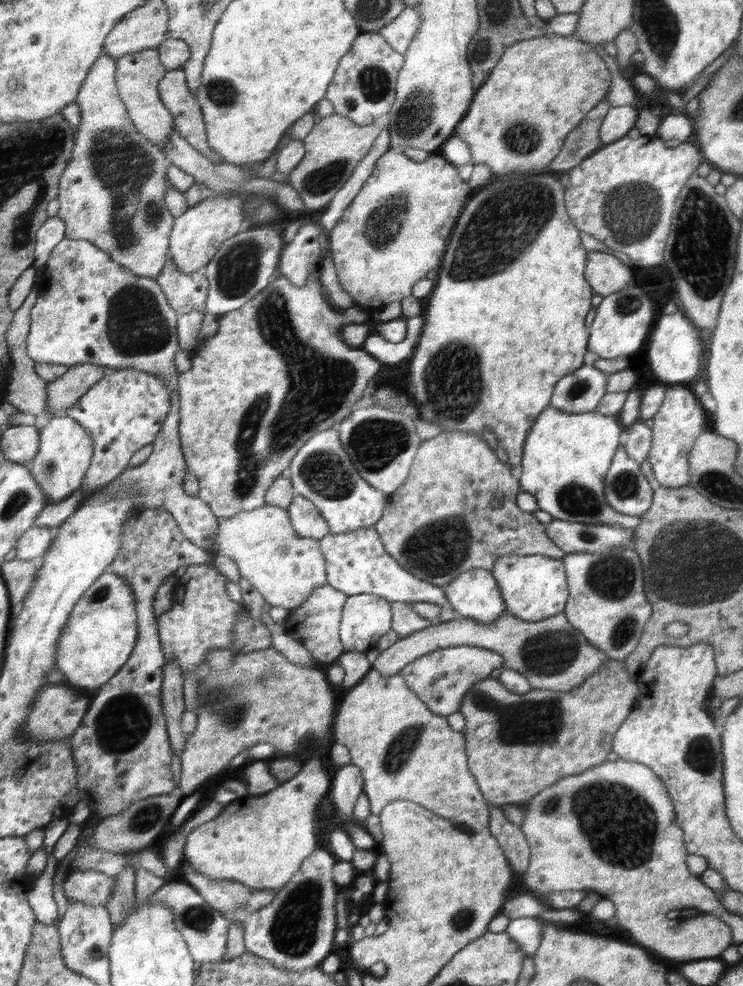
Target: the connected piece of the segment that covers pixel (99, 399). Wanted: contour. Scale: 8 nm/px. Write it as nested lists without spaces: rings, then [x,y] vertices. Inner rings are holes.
[[[123,369],[108,372],[66,414],[84,427],[93,440],[93,455],[82,482],[85,498],[106,488],[129,468],[133,454],[153,443],[172,409],[171,390],[149,372]]]

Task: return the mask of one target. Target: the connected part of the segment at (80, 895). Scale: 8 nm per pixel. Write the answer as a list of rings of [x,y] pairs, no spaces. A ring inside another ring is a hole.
[[[72,870],[65,878],[63,889],[68,901],[78,901],[84,905],[102,905],[106,907],[108,898],[114,893],[115,876],[100,871]]]

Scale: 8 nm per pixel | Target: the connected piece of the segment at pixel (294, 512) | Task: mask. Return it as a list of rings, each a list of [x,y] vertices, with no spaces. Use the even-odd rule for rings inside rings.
[[[296,494],[287,510],[298,536],[322,539],[330,533],[329,523],[310,499]]]

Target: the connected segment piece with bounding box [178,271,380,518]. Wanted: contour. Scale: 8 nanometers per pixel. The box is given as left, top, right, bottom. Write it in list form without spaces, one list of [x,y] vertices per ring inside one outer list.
[[[314,271],[305,280],[304,286],[300,286],[300,288],[294,286],[289,278],[277,273],[273,280],[269,282],[269,286],[256,294],[252,300],[246,302],[240,309],[232,310],[221,317],[216,334],[210,341],[206,341],[201,349],[195,349],[191,353],[192,368],[179,375],[179,414],[181,421],[178,430],[187,468],[196,475],[199,482],[197,496],[208,504],[216,517],[230,518],[242,511],[254,510],[265,505],[265,494],[268,492],[269,486],[281,476],[282,471],[289,466],[302,446],[316,434],[332,429],[335,423],[342,423],[346,420],[346,417],[350,416],[350,412],[352,412],[350,408],[356,400],[362,398],[362,392],[364,392],[368,380],[372,380],[374,374],[380,372],[380,361],[361,349],[350,348],[341,338],[342,328],[353,323],[363,323],[370,320],[372,312],[368,309],[356,307],[344,310],[342,314],[334,312],[322,296],[322,288],[320,288],[320,282],[318,282],[318,271]]]

